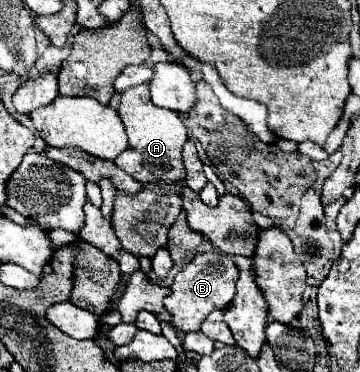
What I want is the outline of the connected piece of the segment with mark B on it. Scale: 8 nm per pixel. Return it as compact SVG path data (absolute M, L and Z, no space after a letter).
M201 252L187 262L179 274L173 280L173 292L165 298L165 308L173 312L173 320L177 320L177 326L183 332L193 332L201 328L201 322L205 316L213 310L223 310L227 308L229 300L233 298L235 292L235 280L239 276L239 270L229 254L221 252Z

